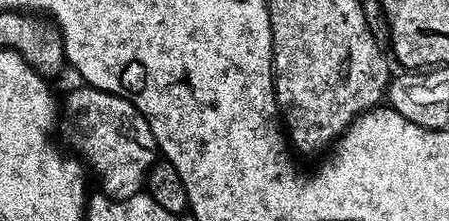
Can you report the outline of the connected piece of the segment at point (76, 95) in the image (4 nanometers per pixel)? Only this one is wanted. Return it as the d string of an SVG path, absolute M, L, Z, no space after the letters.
M79 85L79 90L74 90L66 98L66 106L70 110L86 110L83 114L74 114L66 122L66 134L75 146L77 157L98 177L97 184L103 194L116 201L128 200L129 197L143 193L146 177L160 151L156 140L152 136L152 128L148 128L148 120L140 116L140 112L126 98L97 90L94 86Z

